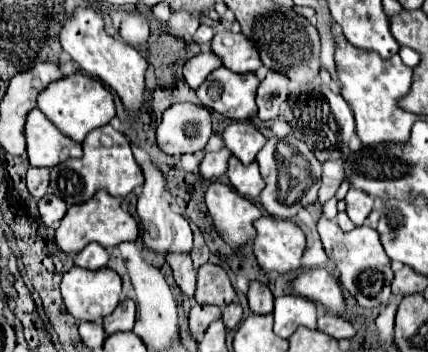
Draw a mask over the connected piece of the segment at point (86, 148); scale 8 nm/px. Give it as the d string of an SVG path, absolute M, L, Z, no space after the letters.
M111 124L101 126L87 134L83 142L83 156L77 160L65 160L51 170L51 192L63 198L67 204L81 204L89 200L97 190L109 190L111 196L125 198L135 186L143 184L143 172L133 158L127 138Z

